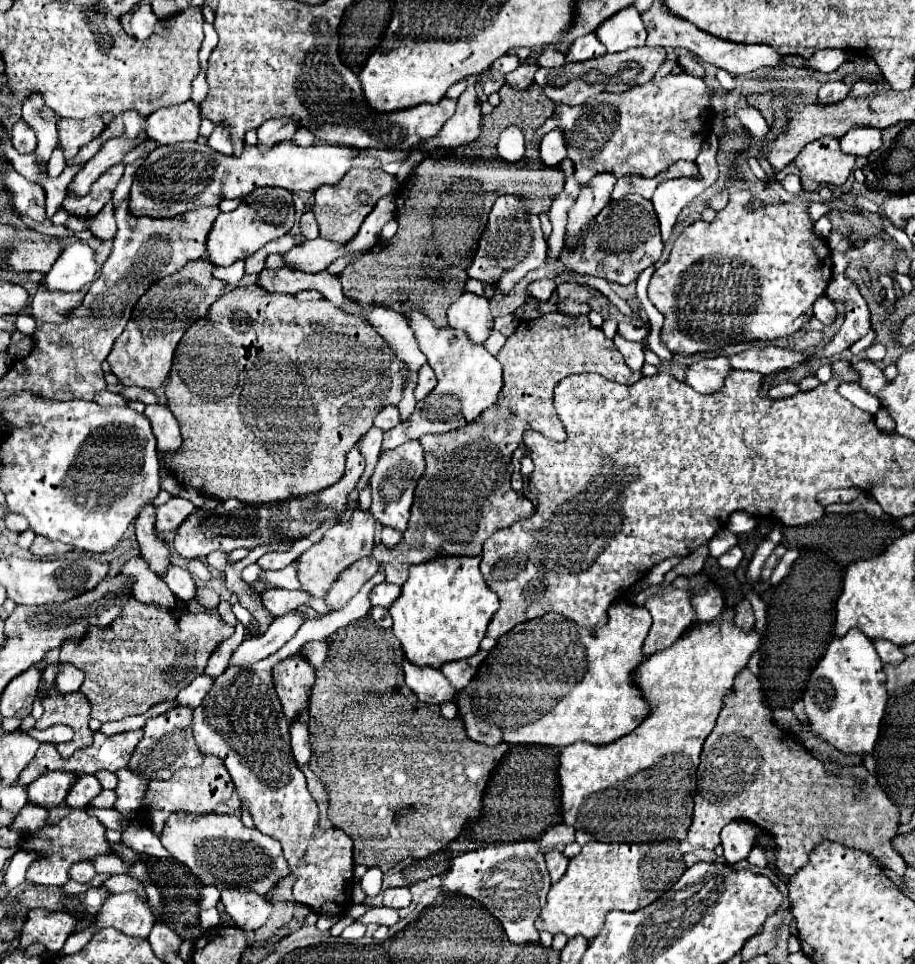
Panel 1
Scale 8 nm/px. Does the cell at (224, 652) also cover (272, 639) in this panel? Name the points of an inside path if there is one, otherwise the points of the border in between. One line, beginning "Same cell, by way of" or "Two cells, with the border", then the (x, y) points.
Two cells, with the border (229, 666), (230, 659), (232, 659), (234, 651), (245, 641), (245, 638), (248, 635)

